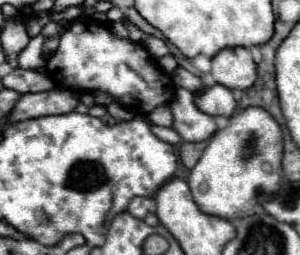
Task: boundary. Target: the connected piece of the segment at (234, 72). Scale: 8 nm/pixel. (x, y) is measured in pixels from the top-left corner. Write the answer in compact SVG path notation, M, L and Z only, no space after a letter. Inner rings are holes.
M222 49L212 59L212 77L228 89L250 89L258 77L250 49Z

